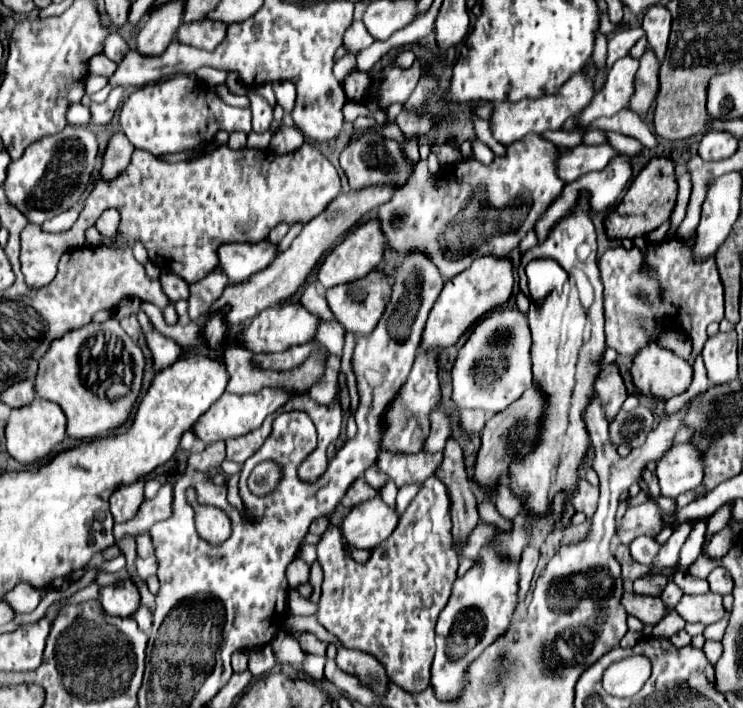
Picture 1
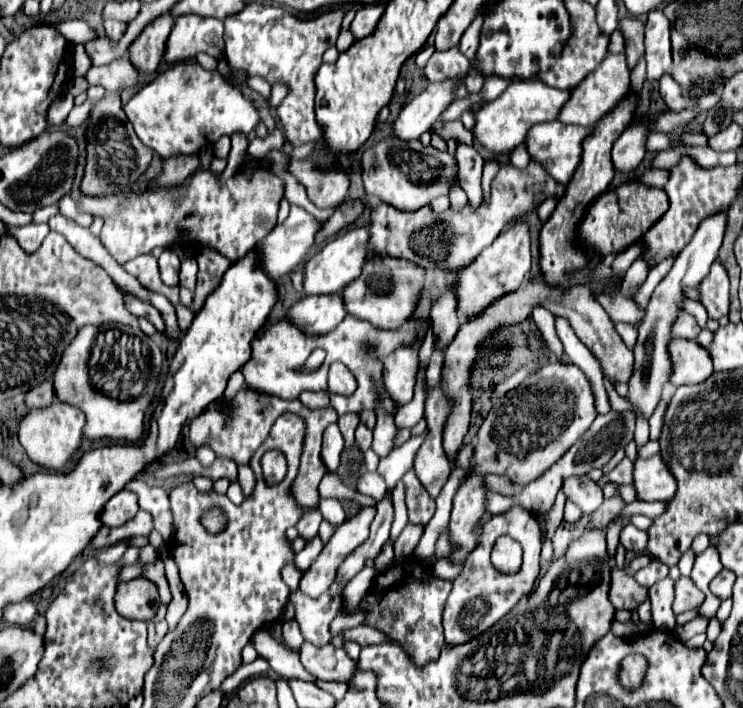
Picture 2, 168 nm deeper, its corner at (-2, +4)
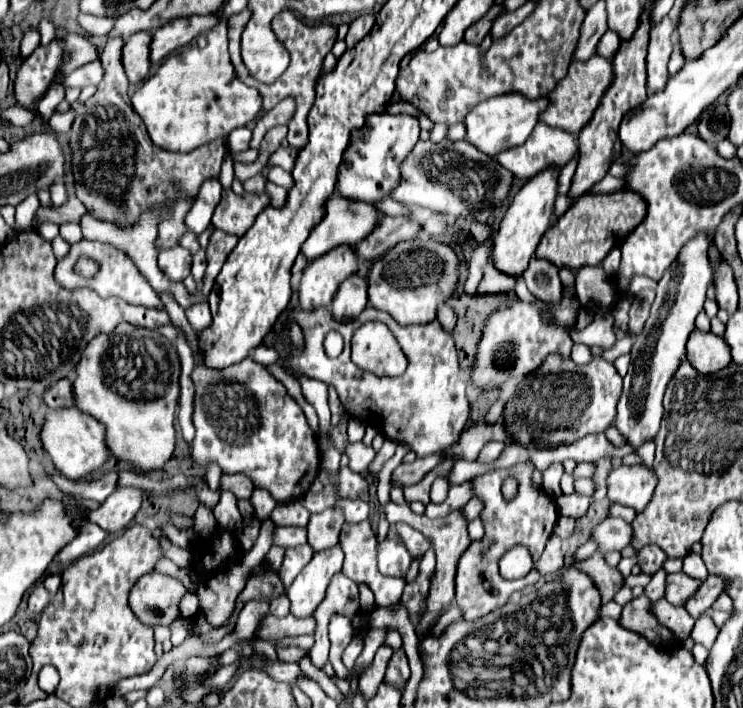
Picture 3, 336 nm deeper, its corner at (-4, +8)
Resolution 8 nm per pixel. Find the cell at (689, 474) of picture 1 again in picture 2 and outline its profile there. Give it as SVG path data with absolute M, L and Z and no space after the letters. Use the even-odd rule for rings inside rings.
M651 456L647 460L635 460L633 468L633 488L637 492L637 500L643 502L665 502L677 490L675 478L659 456Z

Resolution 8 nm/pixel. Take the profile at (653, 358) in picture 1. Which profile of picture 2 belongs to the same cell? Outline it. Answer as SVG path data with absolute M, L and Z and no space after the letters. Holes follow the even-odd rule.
M675 338L669 344L673 356L673 380L671 384L699 384L713 374L713 360L707 348L699 346L695 340Z

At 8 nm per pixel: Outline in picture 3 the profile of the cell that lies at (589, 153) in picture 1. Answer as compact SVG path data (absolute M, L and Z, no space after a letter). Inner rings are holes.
M539 122L531 136L527 138L525 144L499 152L495 156L491 156L493 160L499 160L499 164L503 164L503 168L507 168L509 172L513 172L517 178L533 178L539 172L543 172L549 166L557 166L563 168L569 160L573 160L577 156L577 138L571 136L571 132L563 132L563 130L553 130L547 124Z

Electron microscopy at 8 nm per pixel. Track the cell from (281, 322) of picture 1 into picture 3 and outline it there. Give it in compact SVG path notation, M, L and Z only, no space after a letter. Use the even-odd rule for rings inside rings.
M355 274L339 286L339 292L335 292L331 314L339 322L351 322L357 320L357 316L365 306L367 306L367 278Z

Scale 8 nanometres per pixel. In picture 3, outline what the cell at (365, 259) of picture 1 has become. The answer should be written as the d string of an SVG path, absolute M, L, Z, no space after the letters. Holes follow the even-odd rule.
M355 246L333 248L327 256L319 256L319 260L309 262L299 282L299 306L307 310L329 306L337 286L355 272L359 272Z

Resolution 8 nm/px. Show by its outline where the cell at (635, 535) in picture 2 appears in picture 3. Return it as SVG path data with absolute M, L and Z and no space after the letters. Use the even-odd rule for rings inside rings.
M607 518L595 528L593 540L597 542L601 554L609 550L621 552L623 548L631 546L631 526L621 518Z

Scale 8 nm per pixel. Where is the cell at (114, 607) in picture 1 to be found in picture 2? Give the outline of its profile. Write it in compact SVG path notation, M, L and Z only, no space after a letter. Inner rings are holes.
M147 578L123 582L117 588L117 612L131 620L151 620L161 604L157 584Z

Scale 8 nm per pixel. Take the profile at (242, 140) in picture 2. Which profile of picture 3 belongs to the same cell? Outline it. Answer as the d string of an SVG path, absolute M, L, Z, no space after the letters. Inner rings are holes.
M211 178L211 180L205 180L201 184L199 194L195 196L195 202L193 202L191 210L185 216L185 226L187 226L189 232L201 234L209 228L213 210L221 200L221 190L223 188L219 184L219 178Z

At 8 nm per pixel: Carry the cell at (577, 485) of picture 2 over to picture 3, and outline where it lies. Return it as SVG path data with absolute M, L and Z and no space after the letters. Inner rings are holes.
M571 494L571 496L561 496L557 504L559 504L561 514L571 516L571 518L581 518L587 512L591 500L585 494Z

